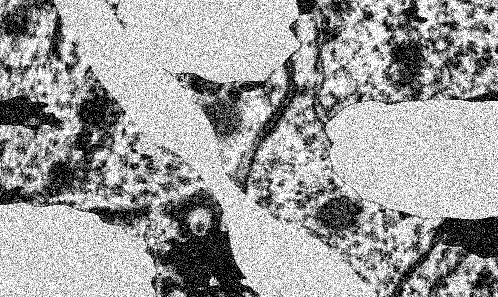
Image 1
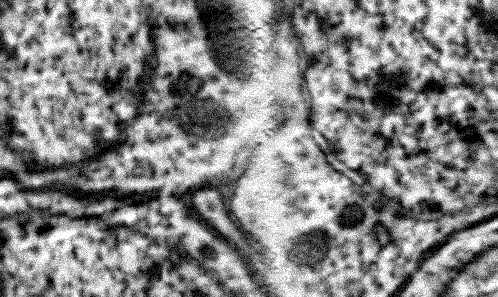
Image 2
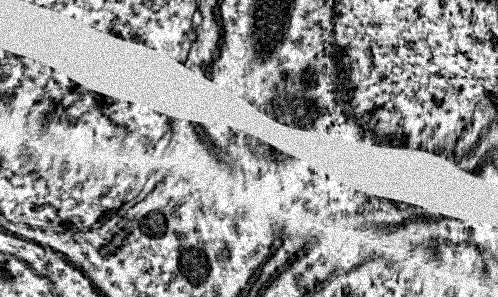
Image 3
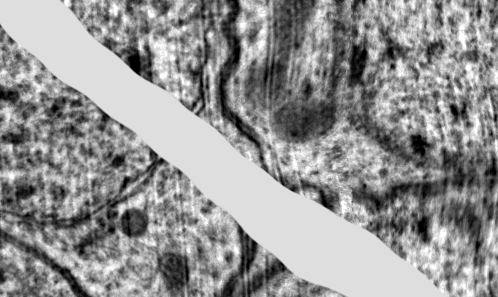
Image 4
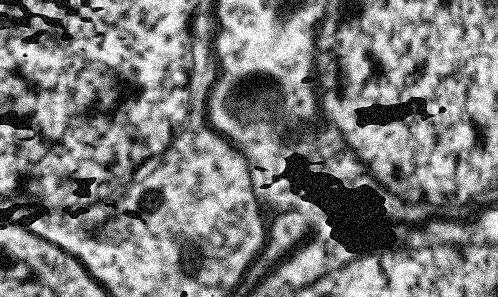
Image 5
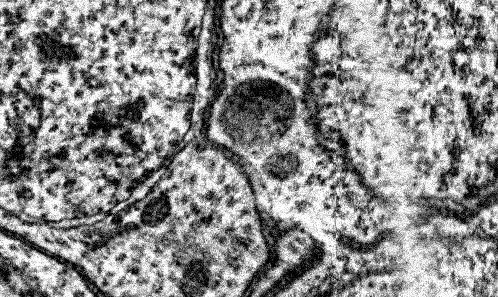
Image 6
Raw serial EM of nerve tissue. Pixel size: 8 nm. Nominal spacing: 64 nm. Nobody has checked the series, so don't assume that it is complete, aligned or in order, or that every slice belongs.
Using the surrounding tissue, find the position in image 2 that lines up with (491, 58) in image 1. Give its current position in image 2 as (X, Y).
(475, 82)

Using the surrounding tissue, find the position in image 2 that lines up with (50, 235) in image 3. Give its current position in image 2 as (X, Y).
(453, 223)

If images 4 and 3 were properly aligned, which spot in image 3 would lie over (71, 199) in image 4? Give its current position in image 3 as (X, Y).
(87, 209)

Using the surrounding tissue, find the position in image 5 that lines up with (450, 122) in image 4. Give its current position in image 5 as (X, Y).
(427, 152)

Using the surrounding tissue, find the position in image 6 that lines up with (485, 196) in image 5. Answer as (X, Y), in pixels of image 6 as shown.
(482, 183)

